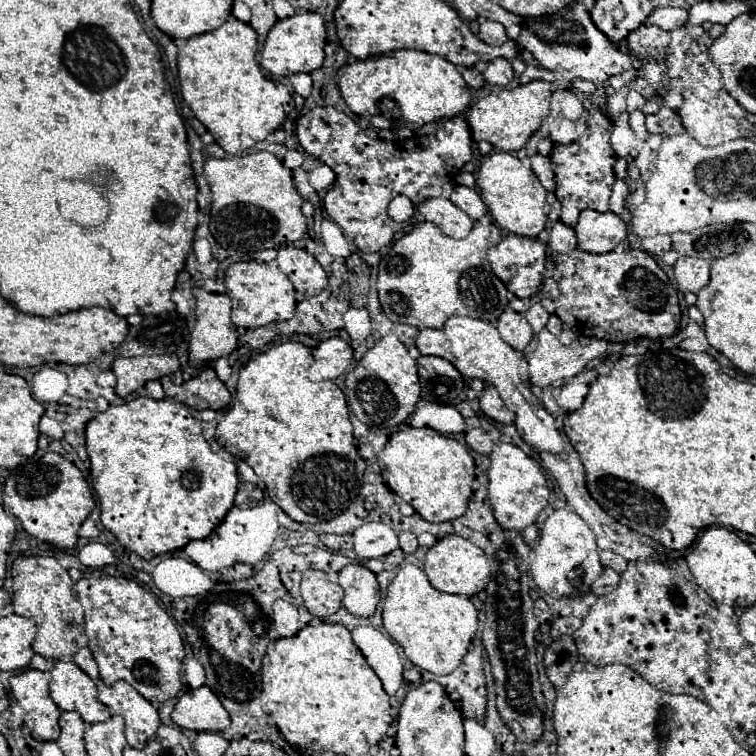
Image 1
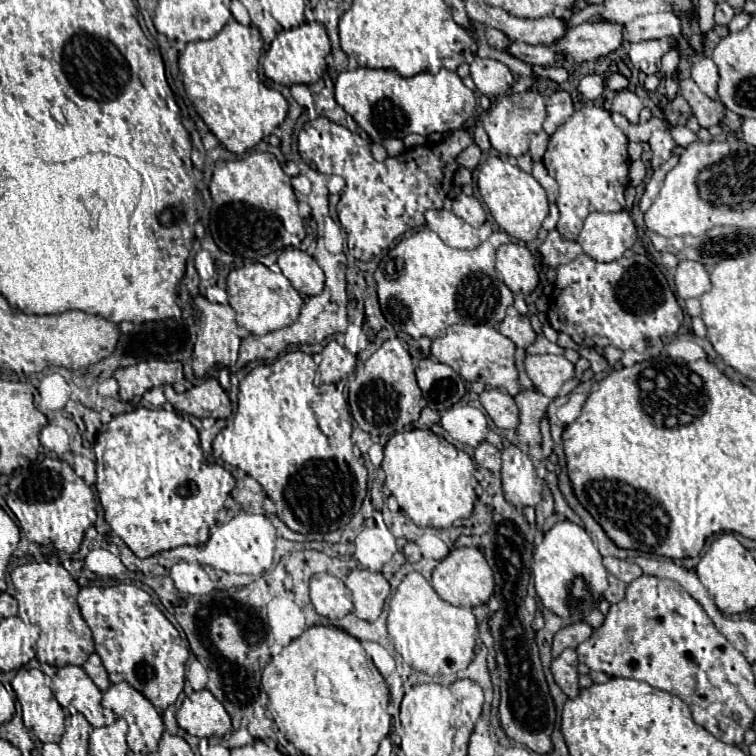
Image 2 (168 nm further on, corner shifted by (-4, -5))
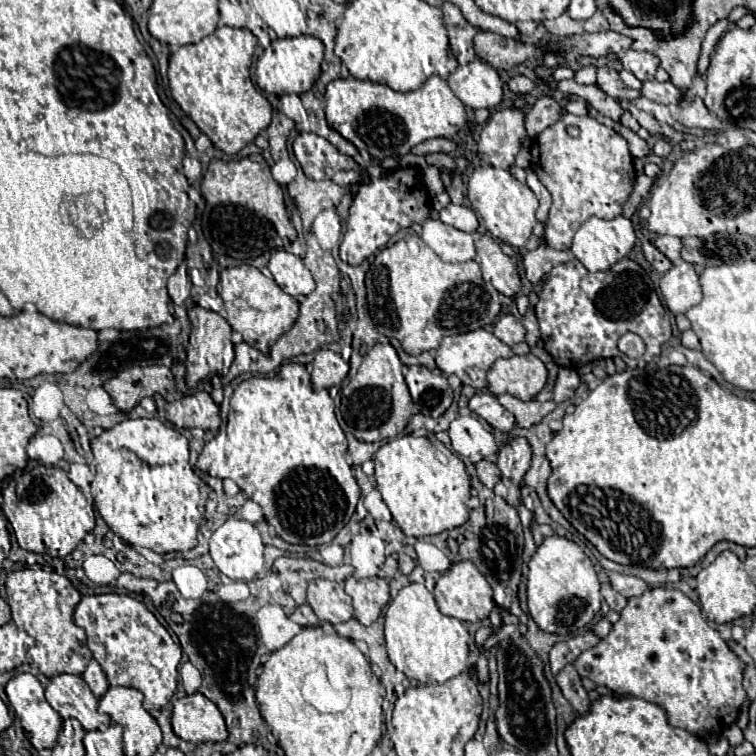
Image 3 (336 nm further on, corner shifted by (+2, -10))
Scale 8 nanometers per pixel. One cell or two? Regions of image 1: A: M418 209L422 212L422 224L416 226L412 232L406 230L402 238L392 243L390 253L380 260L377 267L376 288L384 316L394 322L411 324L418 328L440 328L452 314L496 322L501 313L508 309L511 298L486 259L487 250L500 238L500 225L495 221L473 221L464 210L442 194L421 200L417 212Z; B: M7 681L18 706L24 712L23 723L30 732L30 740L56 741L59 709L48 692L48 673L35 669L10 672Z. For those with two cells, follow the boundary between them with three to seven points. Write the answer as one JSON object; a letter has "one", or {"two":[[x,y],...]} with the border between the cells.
{"A":{"two":[[422,220],[432,221],[449,235],[458,238],[464,235],[475,221]]},"B":"one"}

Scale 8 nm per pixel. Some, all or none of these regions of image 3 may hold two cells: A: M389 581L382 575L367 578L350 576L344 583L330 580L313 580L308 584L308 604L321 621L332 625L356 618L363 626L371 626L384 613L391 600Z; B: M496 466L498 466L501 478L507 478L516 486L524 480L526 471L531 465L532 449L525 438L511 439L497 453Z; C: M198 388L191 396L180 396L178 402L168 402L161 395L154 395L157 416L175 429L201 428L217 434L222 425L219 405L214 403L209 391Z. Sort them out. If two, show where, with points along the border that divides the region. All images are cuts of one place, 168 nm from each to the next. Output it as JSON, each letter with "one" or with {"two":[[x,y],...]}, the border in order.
{"A":{"two":[[343,583],[345,593],[350,599],[353,617]]},"B":"one","C":"one"}

